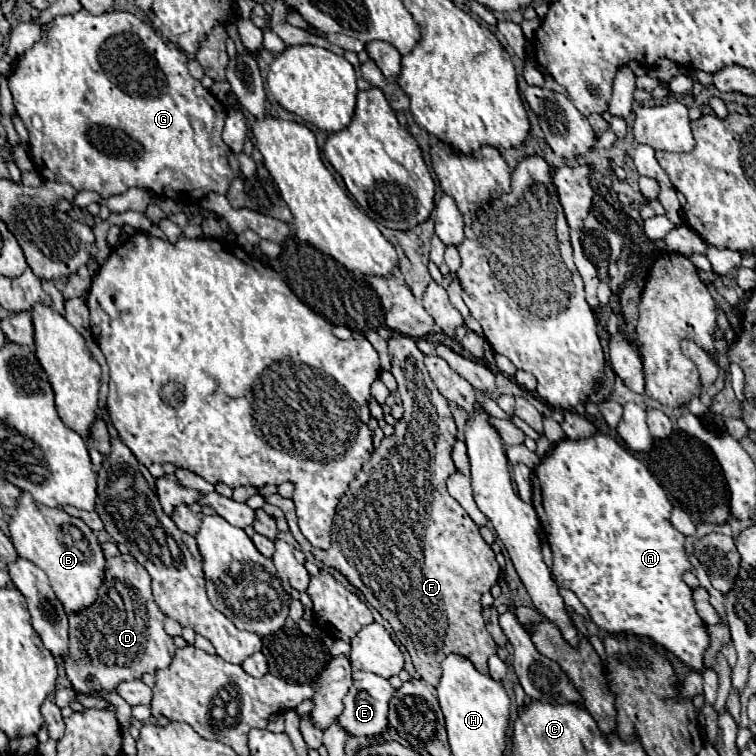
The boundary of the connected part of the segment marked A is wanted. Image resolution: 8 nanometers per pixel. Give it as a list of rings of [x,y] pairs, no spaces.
[[[596,434],[596,436],[588,438],[588,440],[586,438],[584,440],[562,440],[562,442],[558,442],[554,446],[552,454],[542,458],[540,464],[536,466],[534,476],[532,476],[532,490],[534,490],[532,506],[538,512],[542,530],[546,534],[546,540],[548,540],[548,544],[552,548],[552,556],[554,556],[552,572],[556,574],[556,580],[558,580],[558,584],[562,588],[568,588],[568,590],[572,590],[578,596],[578,600],[588,610],[592,622],[596,626],[608,630],[610,634],[614,634],[614,632],[628,632],[628,634],[648,636],[654,642],[662,644],[668,652],[678,656],[684,664],[690,664],[694,670],[702,670],[702,660],[704,660],[704,652],[706,652],[706,648],[710,644],[710,638],[708,638],[704,622],[696,614],[694,600],[692,600],[692,590],[682,580],[682,574],[692,568],[692,564],[688,562],[688,558],[684,554],[684,534],[680,534],[676,528],[672,528],[672,524],[670,524],[672,504],[668,502],[664,490],[658,486],[654,476],[648,472],[648,468],[638,458],[634,458],[624,446],[620,446],[612,436],[606,436],[606,434]]]

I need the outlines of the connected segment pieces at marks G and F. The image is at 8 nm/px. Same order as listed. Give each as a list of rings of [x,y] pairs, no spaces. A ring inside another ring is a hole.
[[[80,10],[80,12],[70,14],[70,16],[56,16],[50,22],[48,30],[42,34],[42,38],[18,58],[12,74],[8,76],[16,114],[24,120],[24,124],[30,132],[30,154],[32,154],[32,162],[36,166],[36,172],[44,180],[66,182],[66,184],[72,184],[76,190],[92,190],[92,192],[98,192],[102,198],[124,194],[132,186],[150,190],[156,196],[186,198],[186,200],[196,200],[196,198],[206,196],[210,192],[226,194],[228,184],[234,180],[234,172],[226,160],[230,148],[220,138],[222,128],[224,128],[224,120],[226,120],[226,108],[222,106],[222,102],[216,96],[212,96],[210,90],[206,90],[200,84],[200,80],[190,76],[186,64],[188,64],[188,58],[178,46],[168,46],[164,42],[164,38],[160,38],[154,32],[152,26],[148,26],[144,20],[140,20],[138,16],[134,16],[130,12],[116,10],[116,12],[104,12],[102,16],[94,16],[88,10]]]
[[[394,334],[388,340],[388,352],[392,360],[392,374],[398,382],[398,394],[404,404],[404,416],[396,422],[394,434],[386,436],[382,444],[372,452],[366,466],[362,466],[356,480],[350,482],[346,494],[342,494],[332,530],[332,546],[320,550],[310,546],[298,528],[294,502],[272,494],[266,498],[268,504],[278,506],[288,520],[290,532],[296,542],[310,550],[316,560],[336,568],[354,584],[368,602],[390,622],[394,634],[412,656],[416,672],[432,686],[440,678],[440,662],[448,654],[462,654],[468,658],[478,672],[488,674],[488,658],[496,654],[496,642],[488,634],[482,620],[482,592],[488,592],[500,576],[500,566],[494,558],[492,548],[482,540],[478,526],[470,520],[466,510],[448,494],[446,478],[456,472],[452,460],[452,446],[456,440],[456,422],[448,408],[448,400],[438,392],[424,366],[424,354],[416,348],[414,338]]]

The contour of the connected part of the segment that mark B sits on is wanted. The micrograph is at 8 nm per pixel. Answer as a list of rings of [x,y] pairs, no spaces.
[[[22,492],[16,512],[10,520],[10,540],[18,556],[32,560],[42,568],[66,612],[82,610],[98,596],[98,586],[104,578],[104,554],[94,532],[80,520],[72,518],[61,507],[49,508],[38,504],[30,492]]]

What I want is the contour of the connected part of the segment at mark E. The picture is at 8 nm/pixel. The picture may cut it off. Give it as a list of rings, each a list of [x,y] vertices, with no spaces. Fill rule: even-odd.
[[[354,672],[352,686],[344,698],[340,726],[356,736],[380,734],[388,720],[388,702],[394,694],[390,682],[374,672]]]

